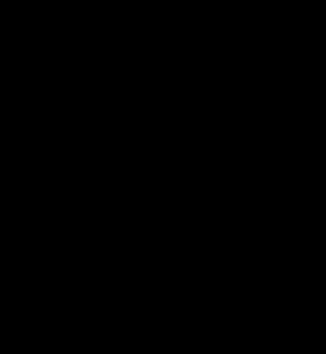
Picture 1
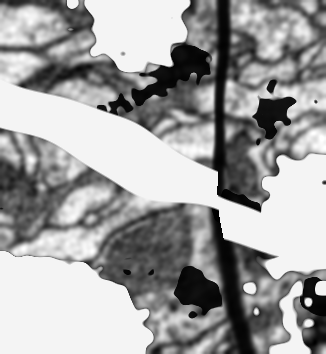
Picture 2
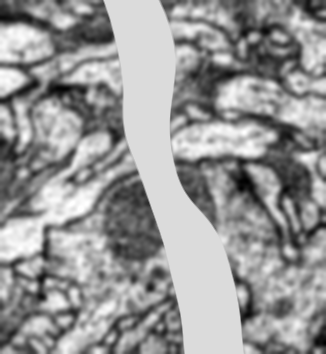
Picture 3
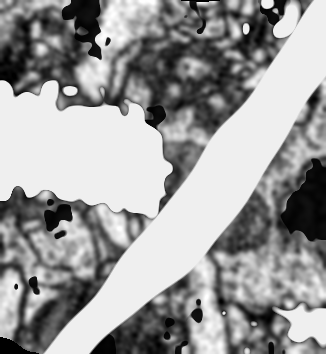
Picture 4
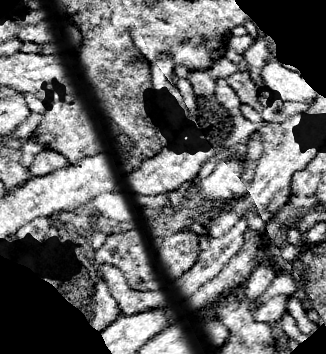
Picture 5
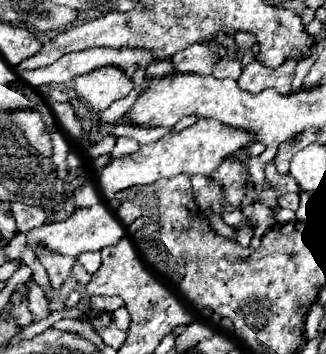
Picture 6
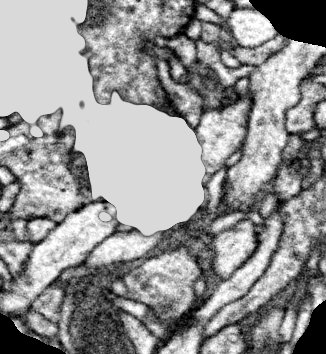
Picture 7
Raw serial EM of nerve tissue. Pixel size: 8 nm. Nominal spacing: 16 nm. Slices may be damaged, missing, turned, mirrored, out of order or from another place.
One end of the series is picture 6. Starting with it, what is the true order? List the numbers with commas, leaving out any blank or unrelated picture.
6, 7, 2, 3, 5, 4

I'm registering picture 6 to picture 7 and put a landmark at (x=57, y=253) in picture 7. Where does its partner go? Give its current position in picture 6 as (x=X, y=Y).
(x=76, y=233)

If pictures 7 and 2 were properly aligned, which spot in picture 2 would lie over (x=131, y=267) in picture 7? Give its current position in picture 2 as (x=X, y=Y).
(x=62, y=188)

